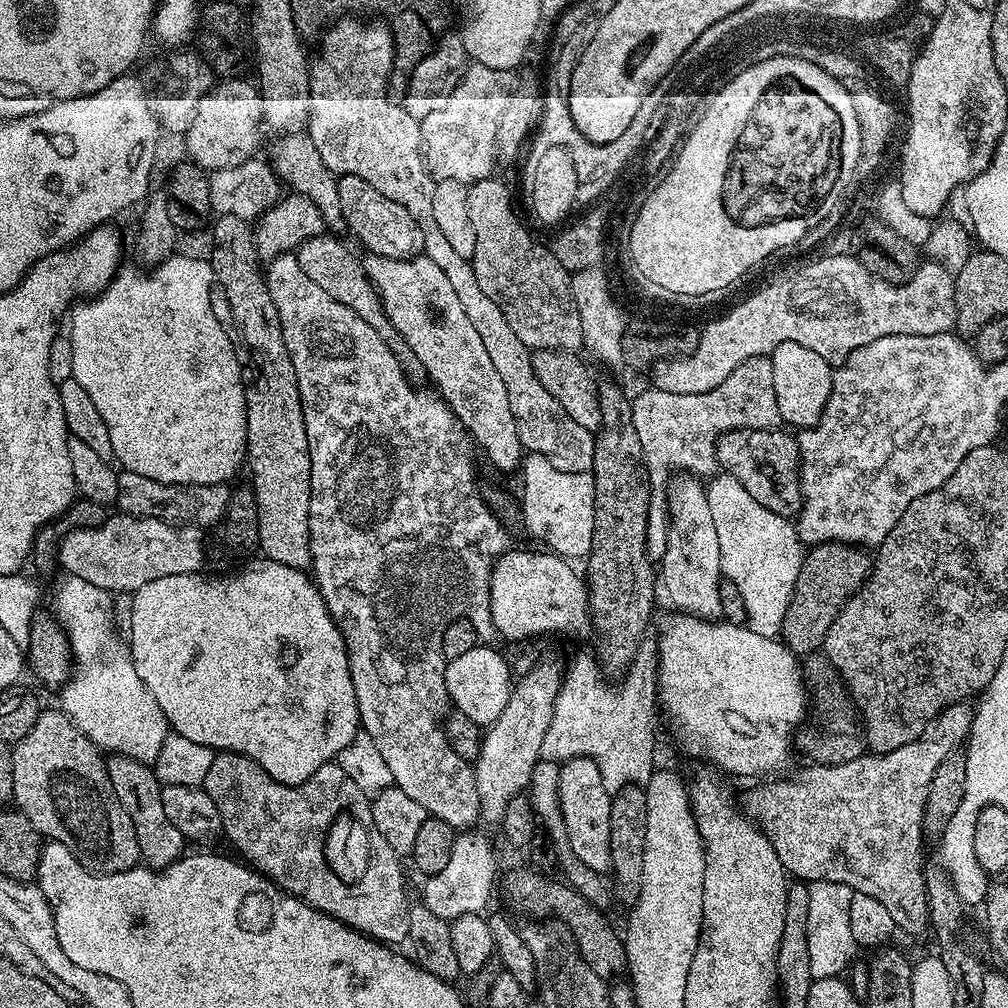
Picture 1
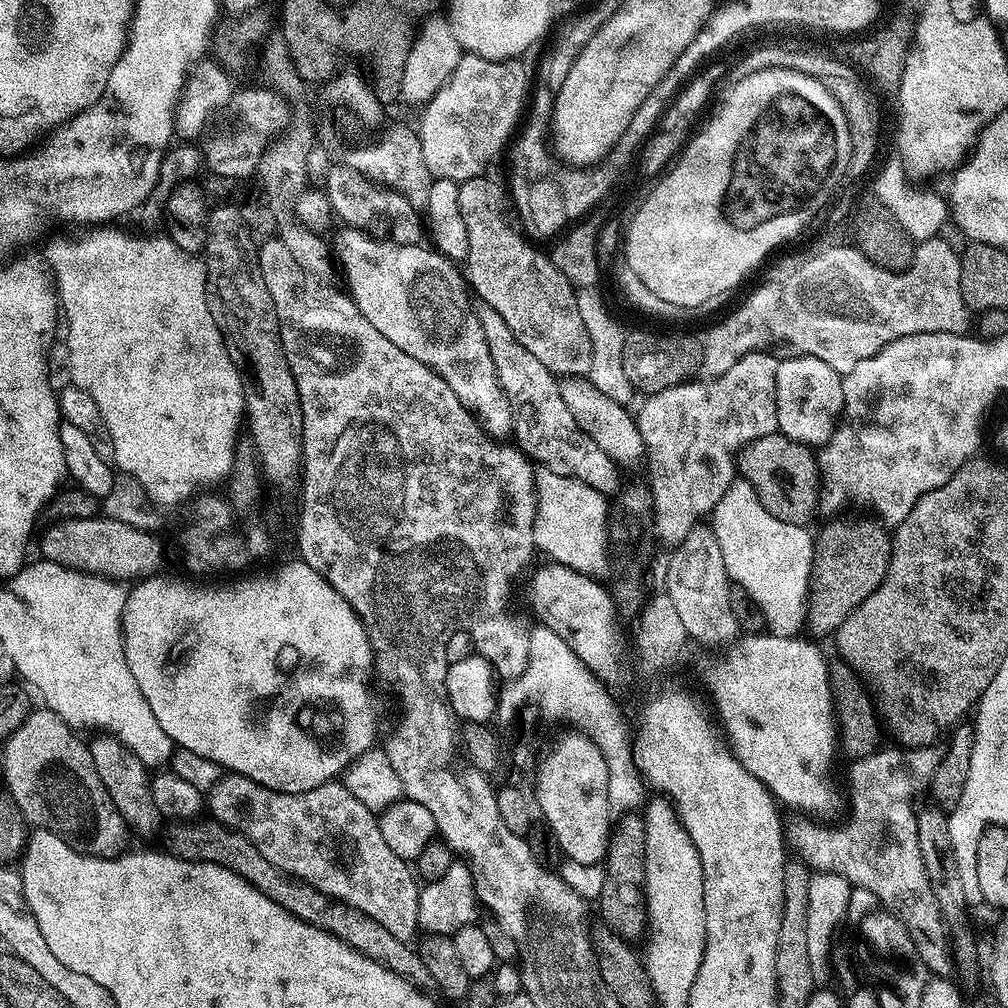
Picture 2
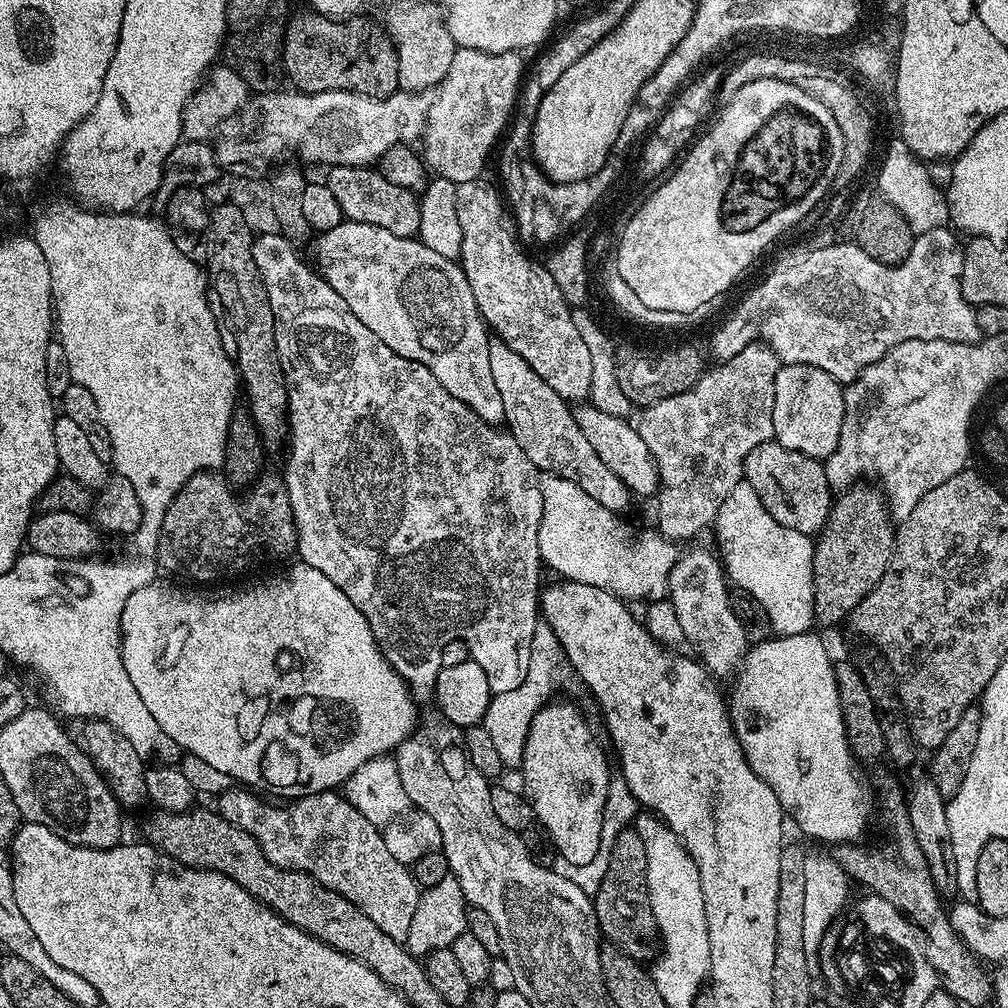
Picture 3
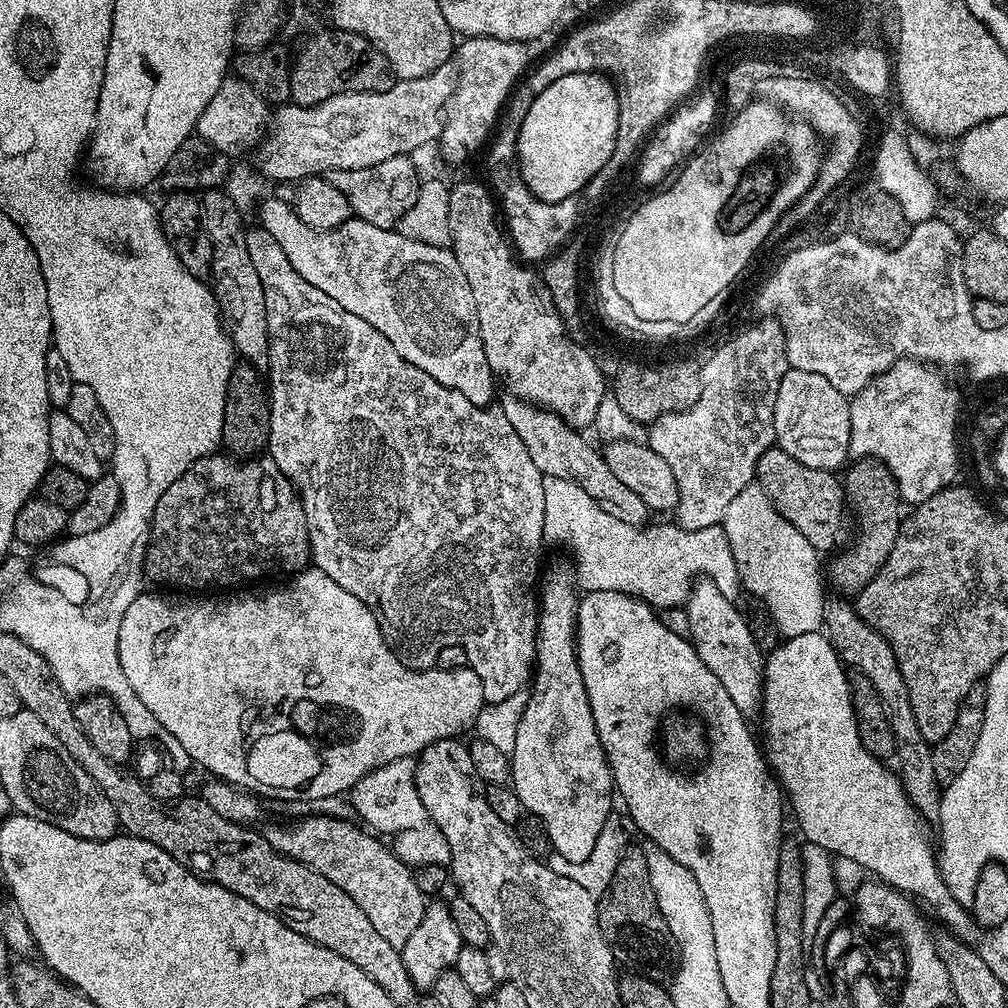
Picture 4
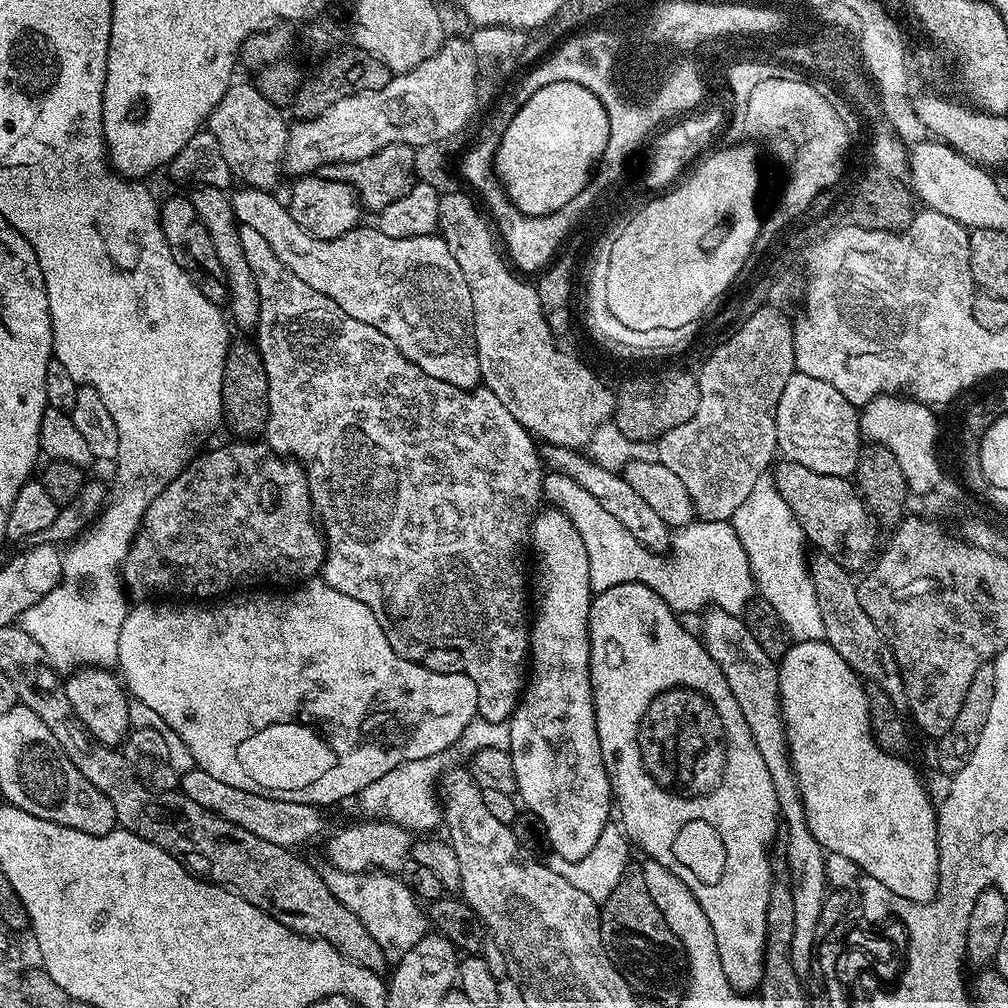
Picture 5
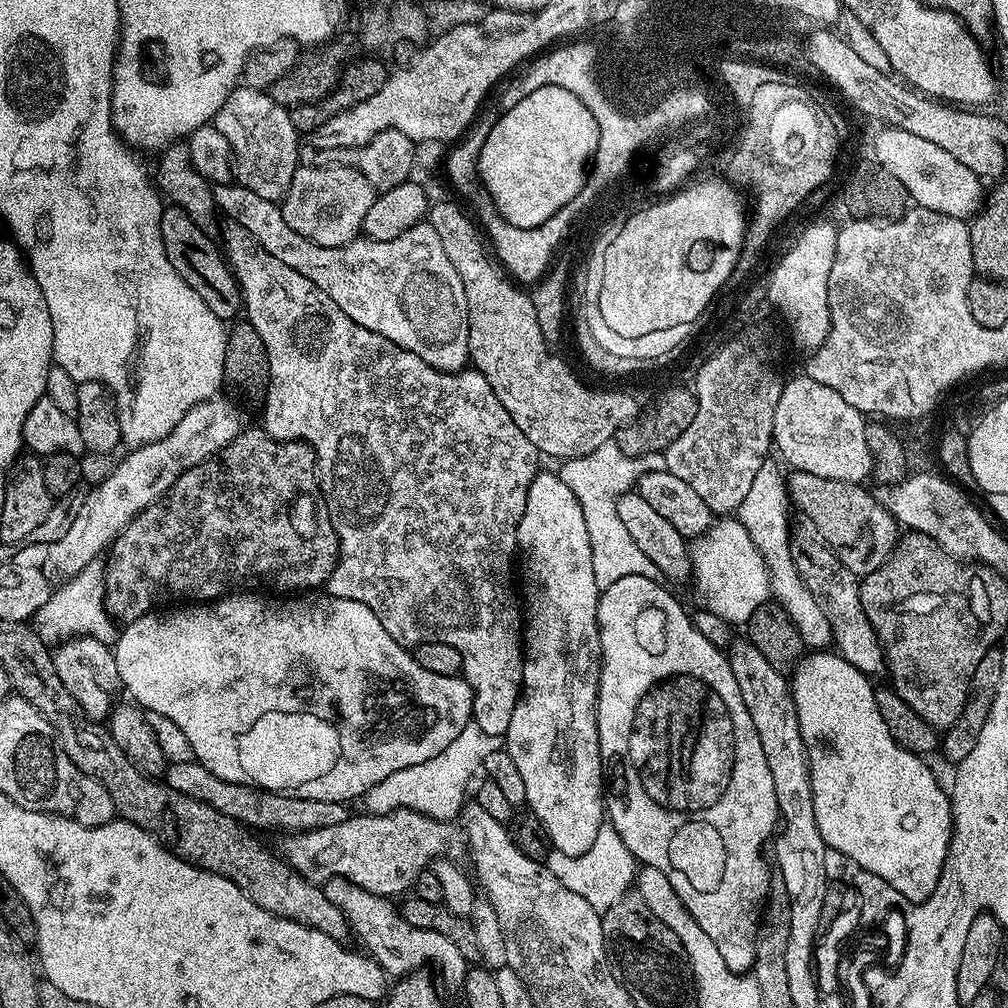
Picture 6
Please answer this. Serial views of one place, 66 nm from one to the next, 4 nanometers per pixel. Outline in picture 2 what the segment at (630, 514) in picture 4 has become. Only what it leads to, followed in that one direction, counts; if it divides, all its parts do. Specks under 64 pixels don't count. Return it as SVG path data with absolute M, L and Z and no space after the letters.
M480 304L475 309L475 313L482 326L486 346L490 346L490 358L494 358L494 370L498 374L506 398L510 401L512 430L515 443L520 451L541 469L554 474L562 474L566 478L574 478L578 482L586 482L590 486L594 486L594 490L605 494L615 493L622 482L619 480L616 470L617 461L611 460L598 446L598 442L594 442L594 438L587 436L578 426L578 422L574 422L574 414L570 414L566 402L562 402L557 377L548 371L545 364L538 362L538 358L534 358L534 354L530 354L530 350L526 350L526 346L522 346L522 342L518 342L514 338L514 330L510 330L510 326L506 326L506 322L502 322L502 314L498 314L498 310Z

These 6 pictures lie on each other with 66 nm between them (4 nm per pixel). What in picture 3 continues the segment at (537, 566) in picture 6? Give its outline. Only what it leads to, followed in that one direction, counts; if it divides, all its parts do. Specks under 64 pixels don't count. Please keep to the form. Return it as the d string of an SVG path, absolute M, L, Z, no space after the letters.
M549 702L532 715L528 734L524 737L522 767L525 788L523 791L532 805L535 819L548 831L551 847L560 851L565 865L577 868L590 862L600 849L610 771L608 772L608 760L604 757L591 726L584 721L583 714L574 705Z

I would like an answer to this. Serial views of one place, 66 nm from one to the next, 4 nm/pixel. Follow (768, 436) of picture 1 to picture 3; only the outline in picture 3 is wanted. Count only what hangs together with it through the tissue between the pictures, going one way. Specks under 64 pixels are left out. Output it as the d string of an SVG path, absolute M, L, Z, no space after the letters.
M774 438L762 442L762 446L754 446L754 450L746 454L744 480L754 488L762 506L774 521L811 538L823 530L832 512L834 490L828 485L823 463L782 446Z

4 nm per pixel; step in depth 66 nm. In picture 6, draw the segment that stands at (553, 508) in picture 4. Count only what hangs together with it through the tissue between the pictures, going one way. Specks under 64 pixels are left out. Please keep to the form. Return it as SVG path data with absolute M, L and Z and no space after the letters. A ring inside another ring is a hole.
M585 456L581 460L566 460L559 465L558 475L566 486L578 498L578 506L582 506L582 518L586 518L586 530L590 534L590 554L594 558L594 582L601 590L608 588L618 578L630 578L630 574L639 576L657 575L654 562L634 546L634 538L626 526L622 526L622 518L618 518L618 510L612 512L612 496L608 496L608 488L612 488L612 476L596 476L596 468L592 468L592 460ZM720 518L702 536L691 541L691 579L704 595L704 604L720 620L728 624L744 626L758 606L772 596L768 566L754 544L746 526L737 518Z

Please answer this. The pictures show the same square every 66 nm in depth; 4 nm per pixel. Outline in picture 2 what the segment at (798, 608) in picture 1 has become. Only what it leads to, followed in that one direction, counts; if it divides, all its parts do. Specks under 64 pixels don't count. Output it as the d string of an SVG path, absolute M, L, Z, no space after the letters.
M838 518L834 524L828 524L819 533L815 533L813 546L812 572L809 574L807 592L806 632L809 637L831 637L846 622L846 618L886 578L892 553L891 535L879 523L862 520L850 524Z

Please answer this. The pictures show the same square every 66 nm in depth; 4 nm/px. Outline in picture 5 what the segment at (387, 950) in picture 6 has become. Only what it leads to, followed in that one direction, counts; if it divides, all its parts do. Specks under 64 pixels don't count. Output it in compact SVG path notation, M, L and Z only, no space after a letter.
M333 867L327 873L328 887L332 893L341 900L358 918L366 930L370 930L370 936L374 938L383 948L396 951L396 954L403 954L407 948L412 948L426 934L424 928L424 912L421 901L412 893L412 885L407 879L399 880L396 874L388 870L368 870L365 872L344 872L341 868Z

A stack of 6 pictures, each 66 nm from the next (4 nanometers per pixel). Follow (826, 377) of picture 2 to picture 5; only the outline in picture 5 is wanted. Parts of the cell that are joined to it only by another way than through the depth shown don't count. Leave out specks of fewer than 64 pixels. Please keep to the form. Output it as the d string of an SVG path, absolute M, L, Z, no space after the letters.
M793 372L790 382L786 382L786 390L782 390L782 398L778 398L776 447L784 460L793 460L810 470L818 470L818 474L851 477L856 471L862 447L857 405L846 402L846 398L842 398L842 394L838 394L838 390L830 386L830 382L810 378L810 374Z

